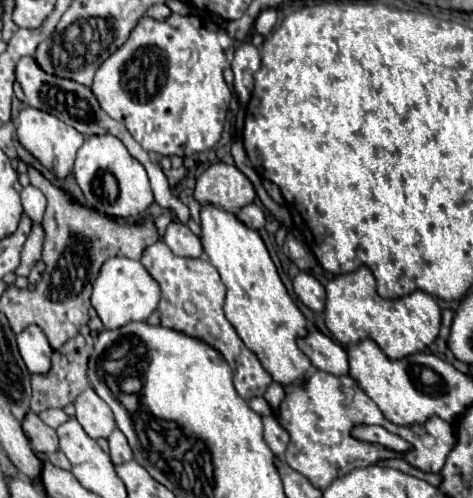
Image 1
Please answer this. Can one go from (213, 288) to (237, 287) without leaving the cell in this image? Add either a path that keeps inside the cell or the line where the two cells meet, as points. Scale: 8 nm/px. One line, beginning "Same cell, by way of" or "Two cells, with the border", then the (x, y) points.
Two cells, with the border (204, 256), (207, 260), (210, 260), (213, 268), (217, 269), (221, 280), (224, 282), (227, 289), (224, 313), (226, 319), (235, 327)

